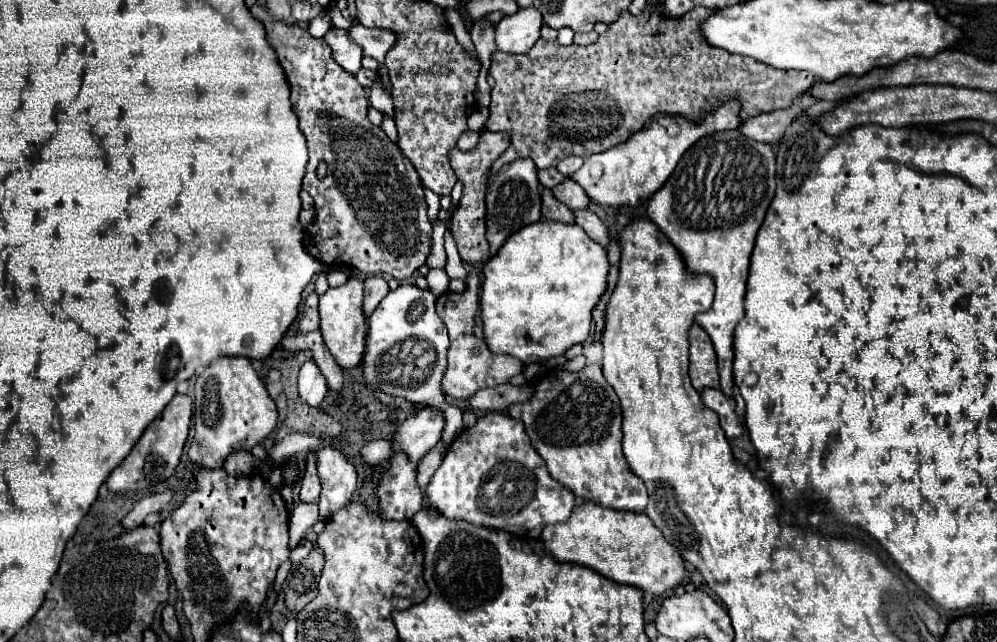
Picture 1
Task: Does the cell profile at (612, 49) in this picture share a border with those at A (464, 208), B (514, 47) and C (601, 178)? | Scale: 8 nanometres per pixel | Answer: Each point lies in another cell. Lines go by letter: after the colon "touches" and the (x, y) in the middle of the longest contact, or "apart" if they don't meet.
A: touches (503, 151)
B: touches (519, 53)
C: touches (724, 105)

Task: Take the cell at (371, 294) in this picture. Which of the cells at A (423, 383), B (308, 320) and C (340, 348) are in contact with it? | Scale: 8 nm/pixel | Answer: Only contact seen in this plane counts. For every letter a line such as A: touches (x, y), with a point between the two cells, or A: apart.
A: touches (378, 304)
B: apart
C: touches (362, 301)

